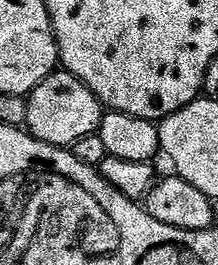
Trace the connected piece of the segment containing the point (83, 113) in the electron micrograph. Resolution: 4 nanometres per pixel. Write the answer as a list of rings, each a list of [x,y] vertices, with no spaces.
[[[58,70],[27,97],[27,122],[25,128],[35,138],[39,138],[48,144],[54,144],[56,148],[69,148],[79,138],[87,138],[94,135],[101,127],[103,106],[79,78],[75,78],[67,71]]]

